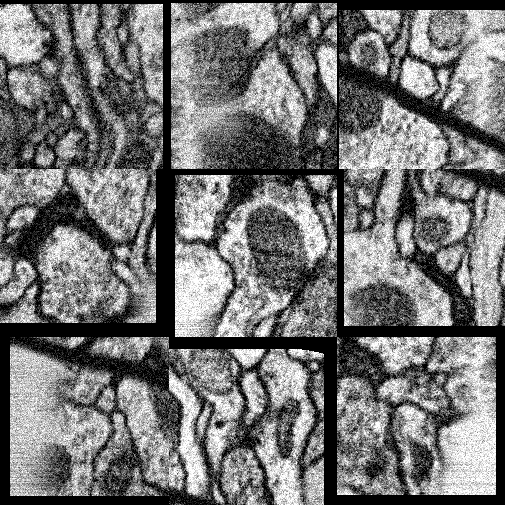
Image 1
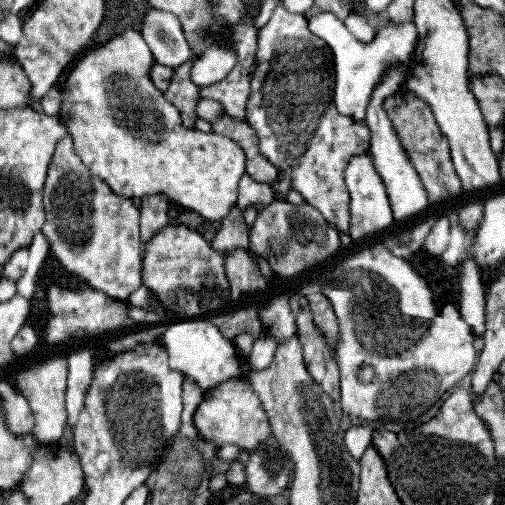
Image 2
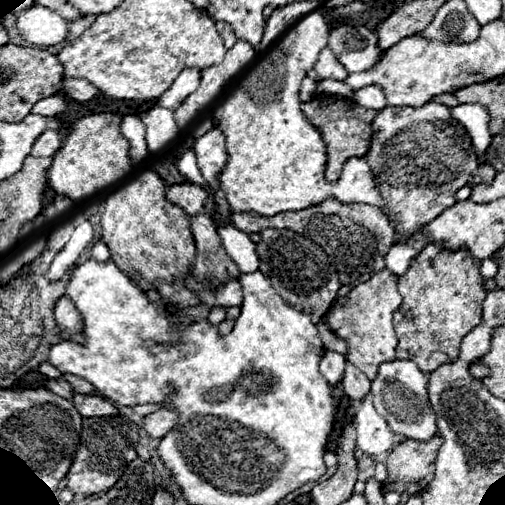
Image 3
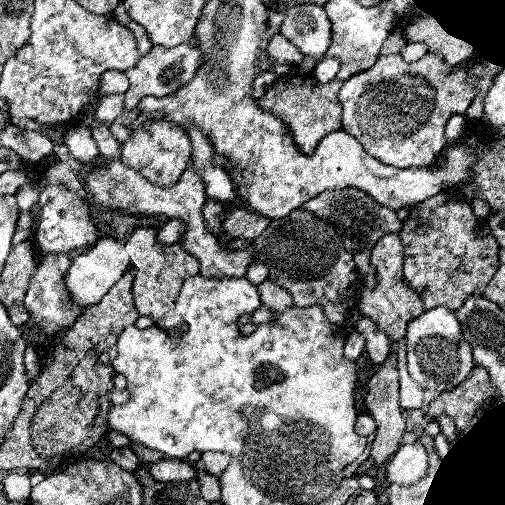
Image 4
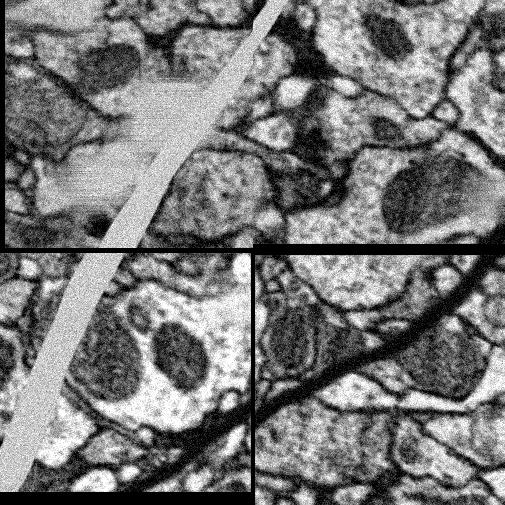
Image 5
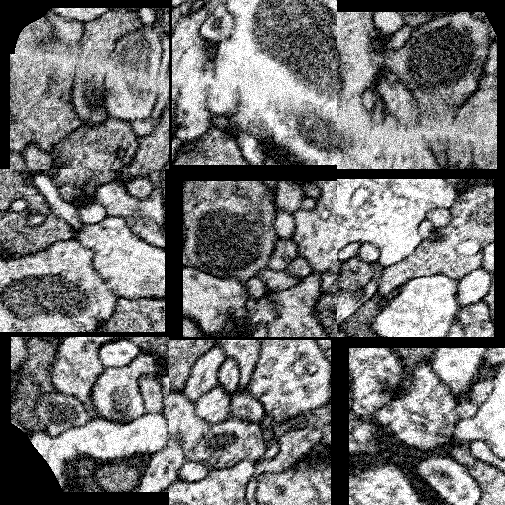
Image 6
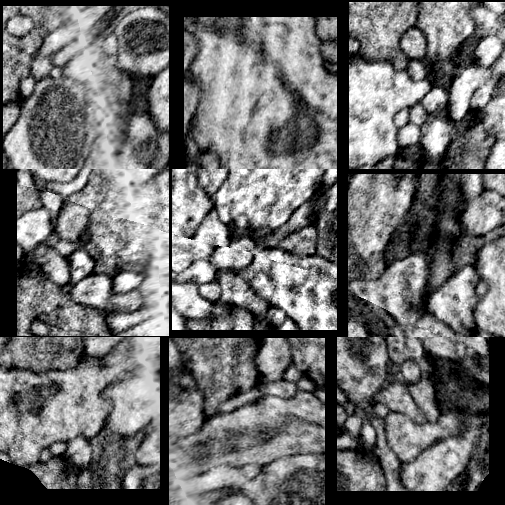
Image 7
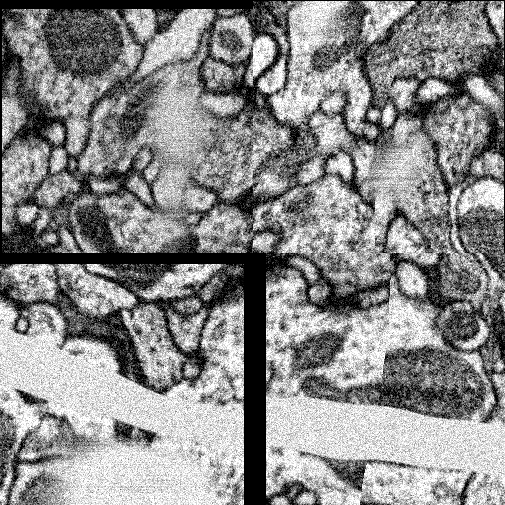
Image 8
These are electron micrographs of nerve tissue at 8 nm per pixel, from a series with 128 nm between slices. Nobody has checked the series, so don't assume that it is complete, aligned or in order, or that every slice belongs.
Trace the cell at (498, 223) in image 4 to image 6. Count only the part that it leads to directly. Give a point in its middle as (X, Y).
(40, 163)

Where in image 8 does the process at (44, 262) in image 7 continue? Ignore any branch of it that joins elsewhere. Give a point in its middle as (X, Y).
(430, 91)

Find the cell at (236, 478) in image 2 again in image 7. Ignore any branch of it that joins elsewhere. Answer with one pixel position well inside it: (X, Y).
(413, 42)

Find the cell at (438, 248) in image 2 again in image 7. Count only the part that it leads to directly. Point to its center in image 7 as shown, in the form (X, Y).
(144, 147)

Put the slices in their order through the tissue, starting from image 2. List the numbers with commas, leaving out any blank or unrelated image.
2, 1, 5, 3, 4, 6, 8, 7

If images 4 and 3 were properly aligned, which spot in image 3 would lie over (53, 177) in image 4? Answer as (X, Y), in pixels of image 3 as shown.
(85, 119)

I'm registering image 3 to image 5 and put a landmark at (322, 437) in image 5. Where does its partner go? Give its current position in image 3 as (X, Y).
(435, 300)

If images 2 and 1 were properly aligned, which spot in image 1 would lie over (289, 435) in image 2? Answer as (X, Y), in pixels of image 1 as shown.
(90, 113)

